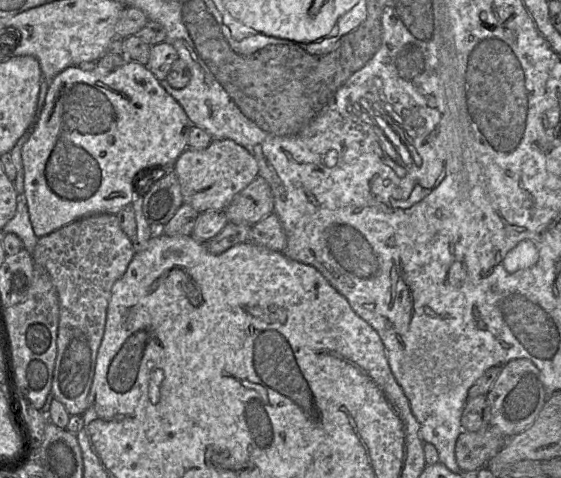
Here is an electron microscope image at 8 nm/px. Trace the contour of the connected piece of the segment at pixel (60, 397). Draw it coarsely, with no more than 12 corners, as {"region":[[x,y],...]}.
{"region":[[114,214],[38,238],[59,298],[52,393],[83,415],[113,284],[135,251]]}

